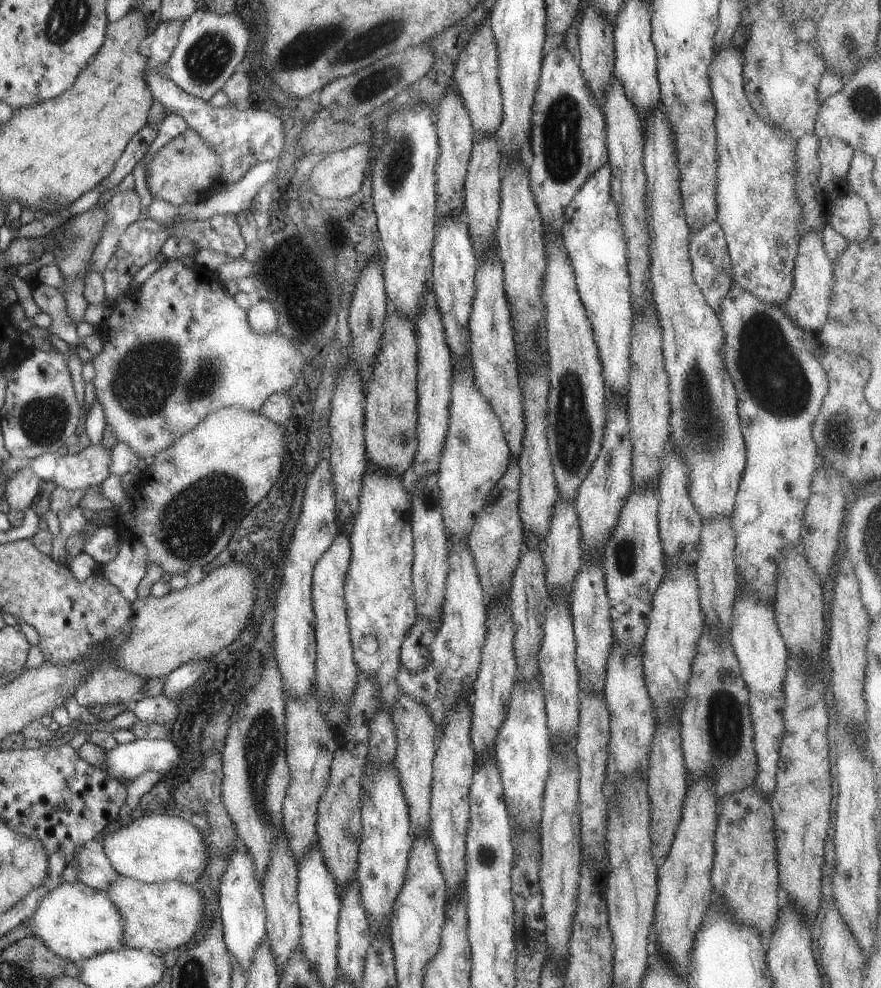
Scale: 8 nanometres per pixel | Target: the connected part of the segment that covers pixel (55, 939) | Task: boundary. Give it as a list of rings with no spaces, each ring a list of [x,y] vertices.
[[[62,881],[57,888],[40,900],[39,906],[29,920],[32,924],[33,936],[39,937],[57,956],[67,959],[74,965],[94,954],[122,947],[122,922],[117,907],[109,900],[105,891],[81,882],[69,884]]]

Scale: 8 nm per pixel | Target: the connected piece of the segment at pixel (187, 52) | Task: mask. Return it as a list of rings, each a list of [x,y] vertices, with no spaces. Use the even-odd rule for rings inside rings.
[[[196,9],[182,22],[177,42],[166,61],[167,76],[183,92],[208,101],[233,74],[245,56],[249,42],[247,23],[237,12],[219,14],[209,9]]]

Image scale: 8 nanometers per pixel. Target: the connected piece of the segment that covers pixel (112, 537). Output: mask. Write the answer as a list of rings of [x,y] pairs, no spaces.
[[[101,526],[90,533],[84,544],[83,552],[102,566],[117,554],[120,541],[119,529],[113,529],[111,526]]]

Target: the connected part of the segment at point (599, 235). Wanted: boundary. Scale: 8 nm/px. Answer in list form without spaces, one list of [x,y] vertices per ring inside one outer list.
[[[605,163],[579,187],[570,203],[564,208],[560,237],[566,248],[568,263],[574,272],[577,294],[592,326],[593,340],[602,366],[601,376],[607,395],[612,393],[617,397],[626,398],[632,331],[630,282],[627,270],[628,250],[609,187],[610,170],[609,165]]]

